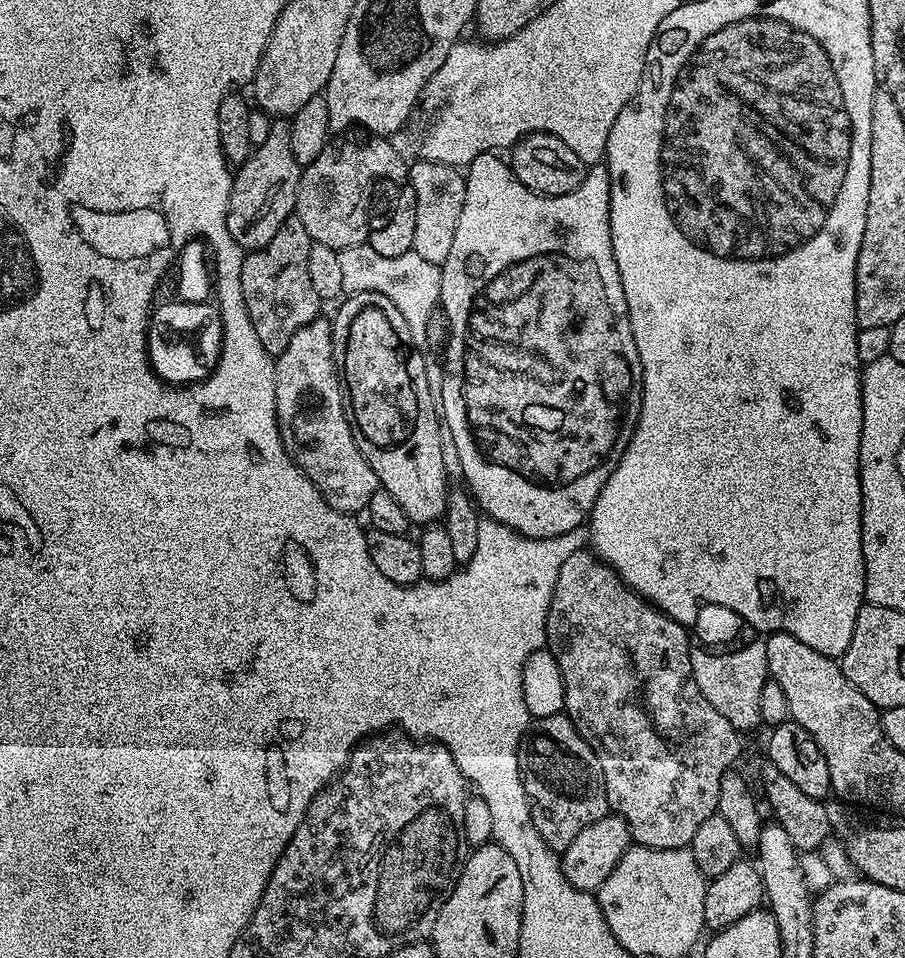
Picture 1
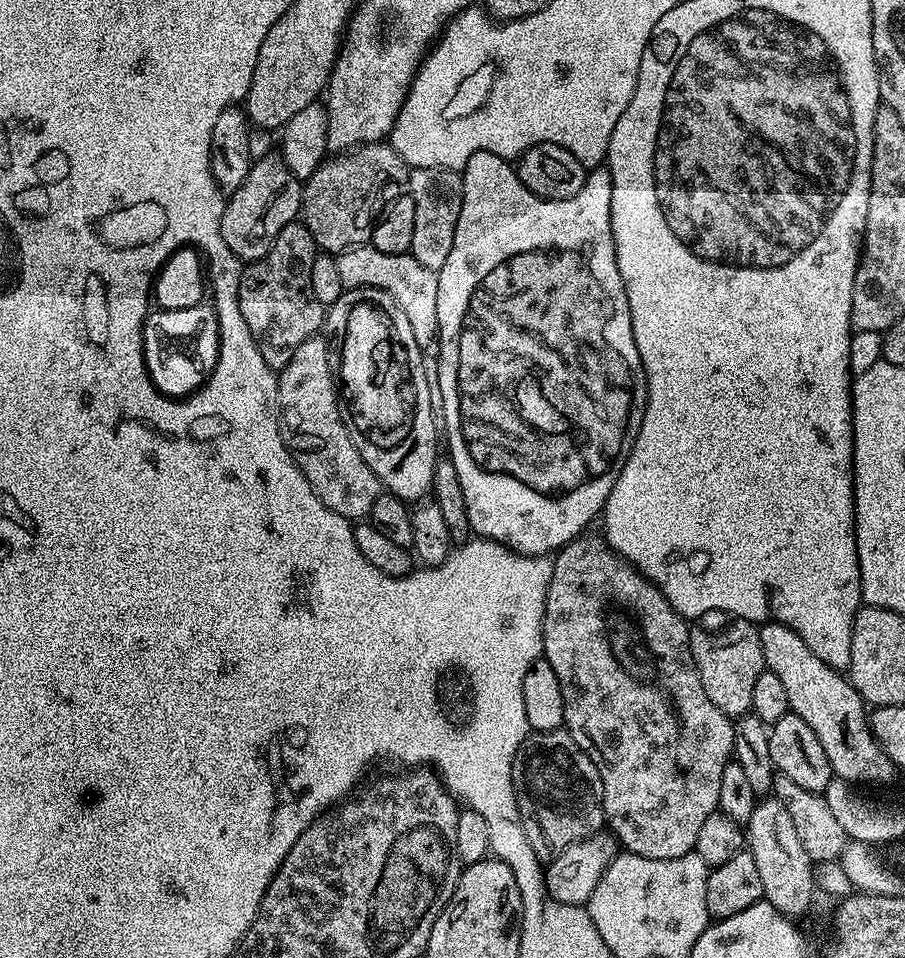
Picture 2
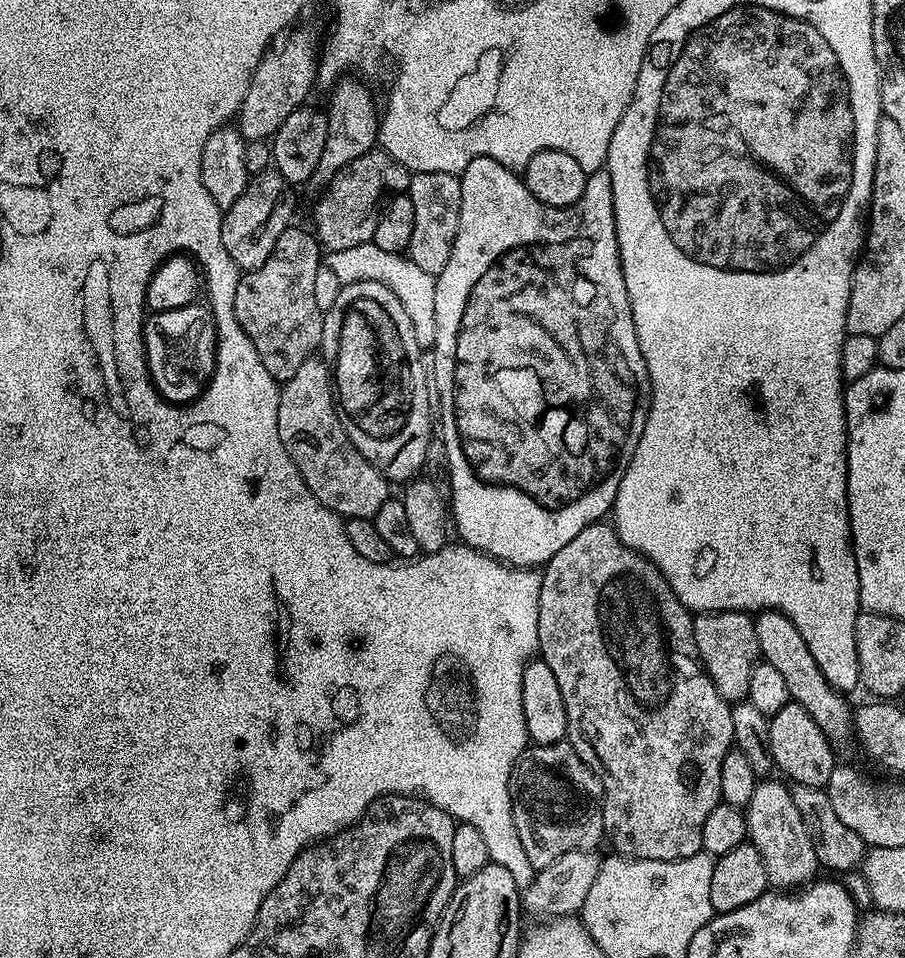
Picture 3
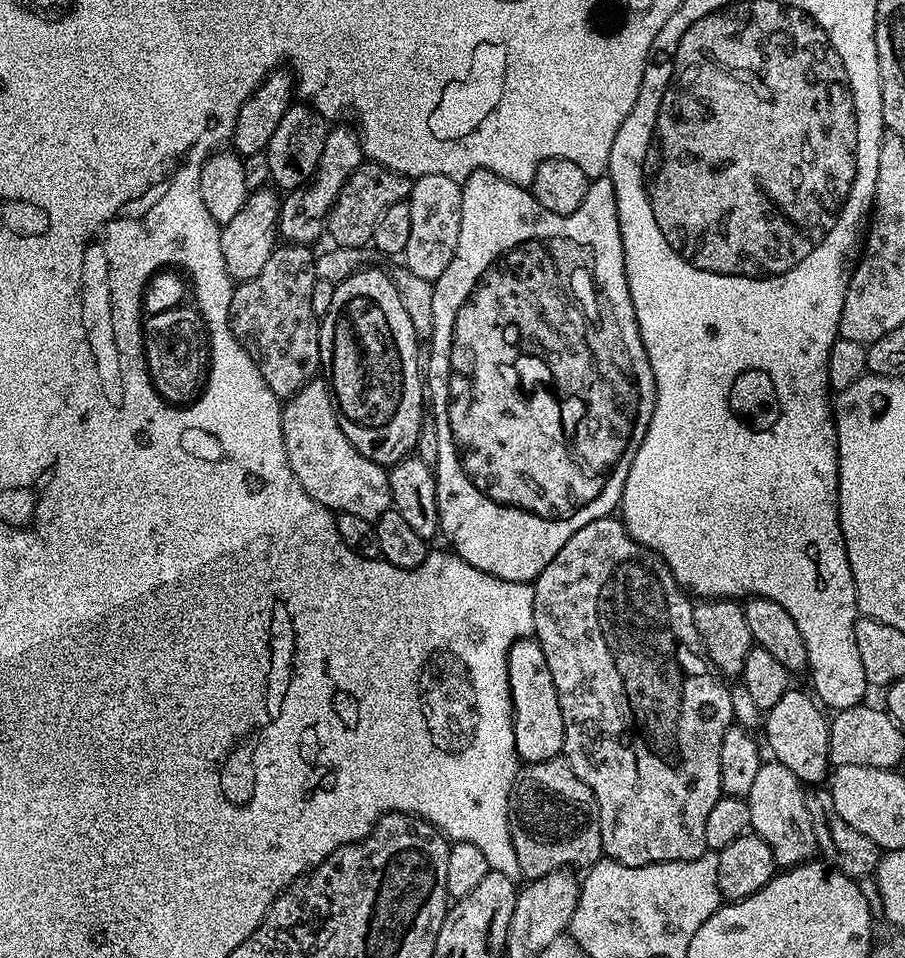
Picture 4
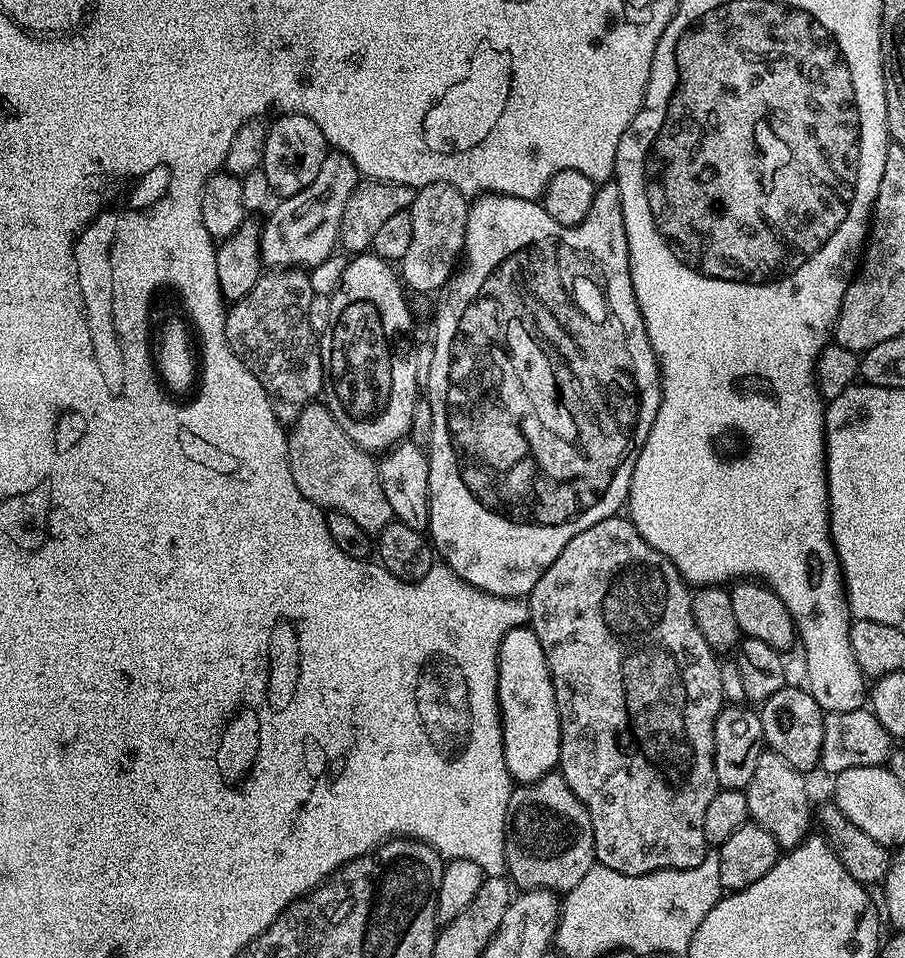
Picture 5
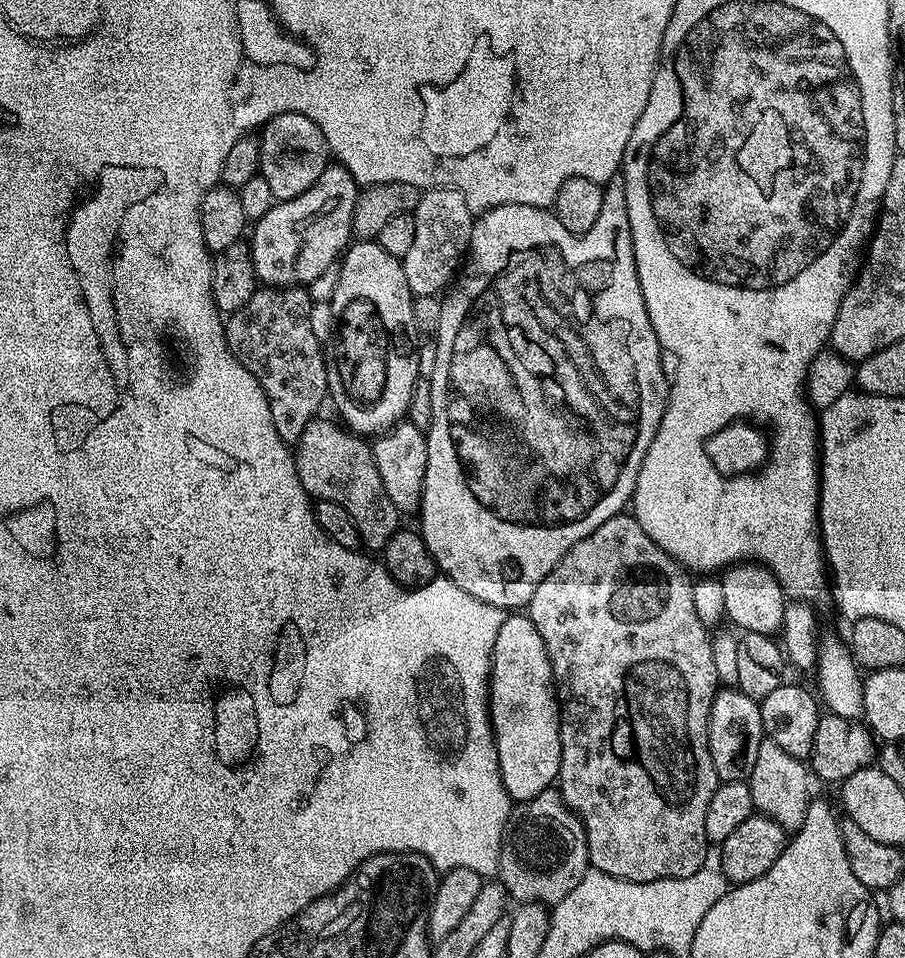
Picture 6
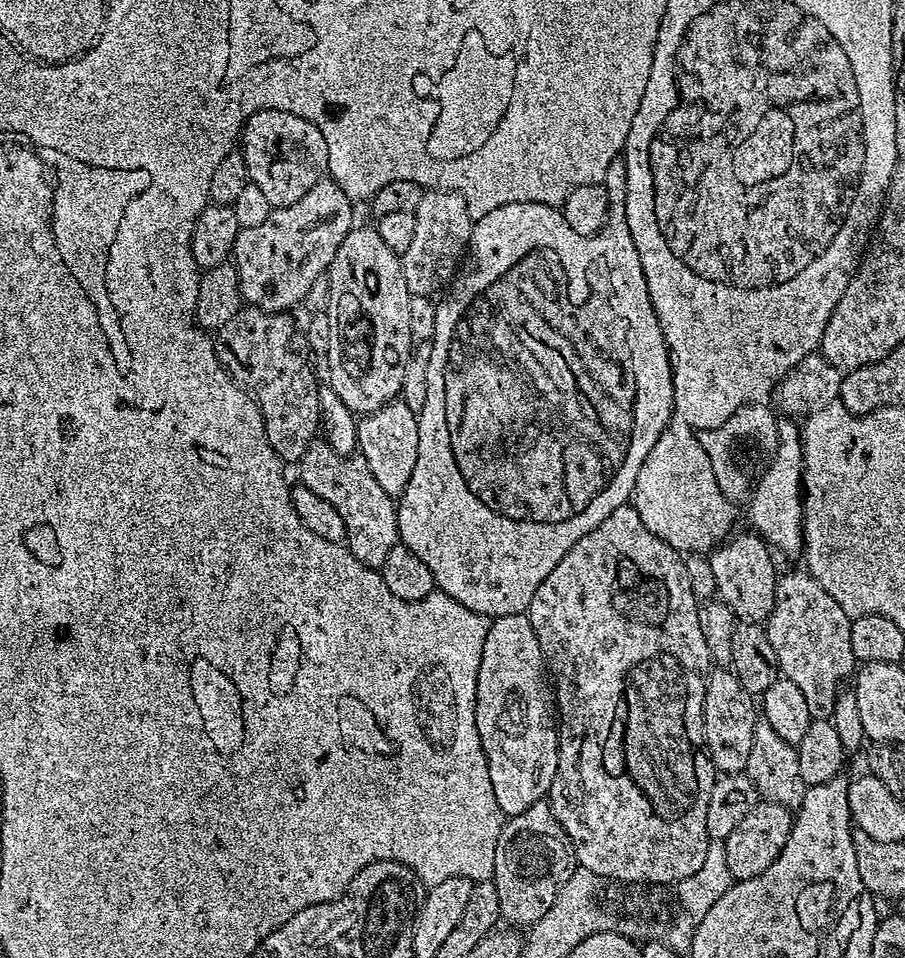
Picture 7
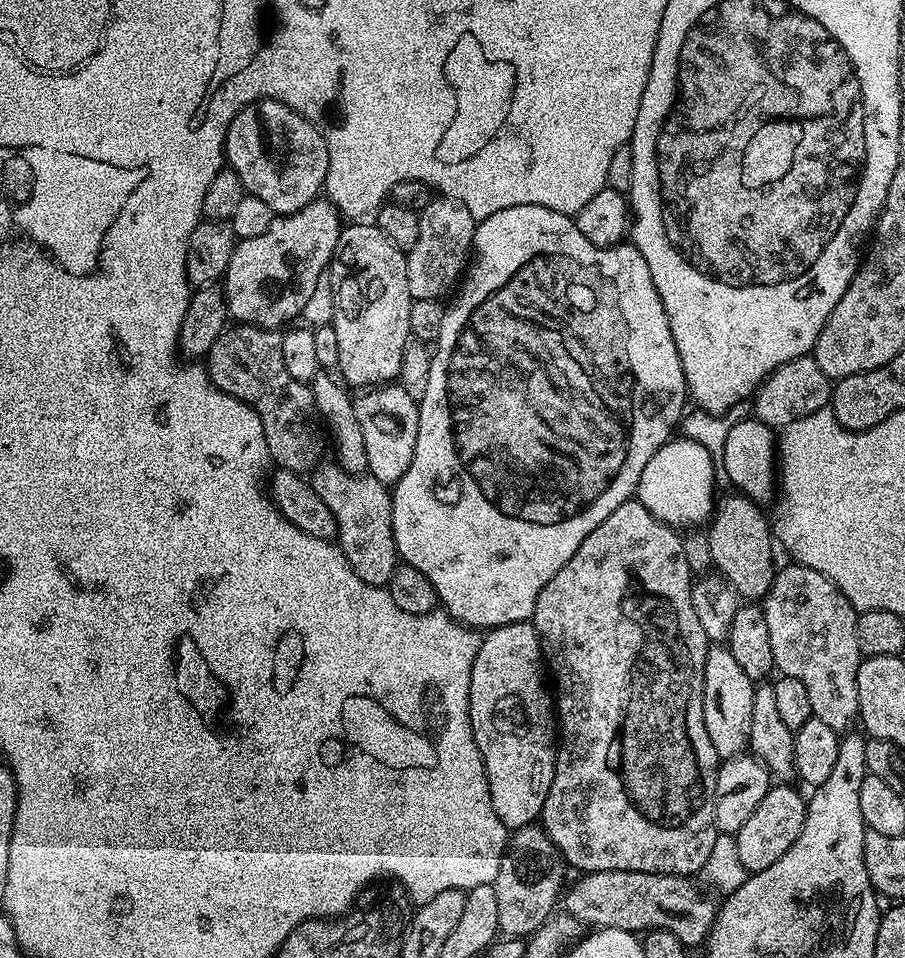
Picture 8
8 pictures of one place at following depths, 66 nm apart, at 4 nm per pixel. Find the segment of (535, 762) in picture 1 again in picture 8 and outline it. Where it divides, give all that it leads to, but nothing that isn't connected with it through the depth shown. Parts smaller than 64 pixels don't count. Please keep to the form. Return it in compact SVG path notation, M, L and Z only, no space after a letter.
M535 823L527 824L525 828L515 829L509 835L508 846L504 850L504 855L500 857L500 865L498 866L498 874L496 875L494 881L494 887L496 893L498 894L498 926L500 927L500 932L503 933L505 937L508 938L524 938L529 934L534 933L553 915L554 909L552 907L557 907L558 899L562 894L562 887L560 888L560 883L564 880L564 872L566 873L566 865L564 863L563 856L560 855L560 851L554 846L554 842L548 837L548 833L544 831L543 827L537 826Z

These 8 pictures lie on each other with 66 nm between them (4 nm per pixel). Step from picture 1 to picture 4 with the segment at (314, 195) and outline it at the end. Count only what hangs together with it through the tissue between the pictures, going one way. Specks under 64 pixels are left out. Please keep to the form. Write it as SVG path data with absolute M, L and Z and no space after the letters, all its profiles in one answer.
M361 164L346 182L340 197L328 213L326 232L329 237L332 235L331 243L339 247L365 247L371 241L382 214L386 214L390 206L405 203L411 192L412 180L409 177L383 168L380 164Z

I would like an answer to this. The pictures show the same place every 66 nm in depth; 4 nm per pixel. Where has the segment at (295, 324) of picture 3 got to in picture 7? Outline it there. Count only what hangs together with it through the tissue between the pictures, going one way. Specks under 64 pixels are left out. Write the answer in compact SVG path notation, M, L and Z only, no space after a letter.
M241 306L230 322L218 329L218 340L220 336L233 362L240 364L235 375L243 381L252 399L260 407L270 446L278 453L281 461L299 462L321 431L318 406L321 381L316 380L311 366L296 353L292 345L296 328L290 317L288 312L267 312L262 308Z

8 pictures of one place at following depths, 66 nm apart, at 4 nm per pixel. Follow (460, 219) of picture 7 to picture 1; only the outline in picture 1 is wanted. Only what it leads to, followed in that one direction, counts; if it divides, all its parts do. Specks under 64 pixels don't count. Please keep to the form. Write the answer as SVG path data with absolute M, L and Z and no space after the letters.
M417 159L408 169L407 183L414 190L414 202L418 206L414 221L412 250L419 257L436 265L446 262L450 246L454 243L454 230L458 230L458 218L462 218L462 206L466 202L465 173L452 162L430 162Z

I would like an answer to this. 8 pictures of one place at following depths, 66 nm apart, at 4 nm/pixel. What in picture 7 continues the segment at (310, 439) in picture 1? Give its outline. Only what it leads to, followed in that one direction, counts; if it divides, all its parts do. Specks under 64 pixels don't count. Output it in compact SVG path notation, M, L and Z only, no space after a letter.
M317 438L306 450L306 454L298 462L300 468L299 483L304 484L318 498L326 498L338 514L342 514L342 522L346 522L348 539L346 547L368 568L379 570L390 555L390 550L400 543L398 518L396 517L397 501L370 474L370 466L359 455L344 456L339 448L331 448L327 440Z

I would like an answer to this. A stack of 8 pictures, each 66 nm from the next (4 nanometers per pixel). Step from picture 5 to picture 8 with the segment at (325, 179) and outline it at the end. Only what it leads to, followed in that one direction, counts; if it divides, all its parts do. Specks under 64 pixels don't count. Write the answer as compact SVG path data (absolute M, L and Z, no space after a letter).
M317 198L288 216L277 215L258 237L237 239L230 266L222 277L229 317L269 330L283 329L287 320L299 317L310 294L314 294L319 276L332 263L341 227L342 217L335 204Z

